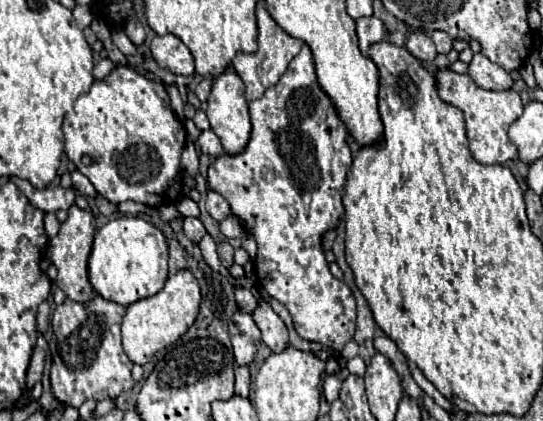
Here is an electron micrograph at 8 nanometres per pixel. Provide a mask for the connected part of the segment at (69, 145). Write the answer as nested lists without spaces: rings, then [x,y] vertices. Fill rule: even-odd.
[[[116,66],[106,78],[98,80],[92,84],[90,92],[88,94],[82,94],[74,100],[74,108],[64,116],[64,124],[62,124],[62,130],[64,130],[64,138],[66,138],[66,156],[76,164],[76,168],[88,176],[88,180],[94,184],[94,188],[98,190],[98,194],[102,194],[104,198],[108,198],[110,202],[114,204],[120,204],[120,202],[126,202],[126,200],[134,200],[134,202],[142,202],[146,206],[152,206],[152,208],[160,208],[160,206],[166,206],[166,204],[174,204],[176,200],[180,200],[180,184],[176,182],[176,174],[180,172],[180,154],[182,154],[182,148],[186,144],[186,130],[184,126],[180,124],[180,120],[174,116],[172,108],[170,108],[170,96],[166,92],[166,88],[160,84],[160,82],[154,82],[154,80],[148,80],[146,76],[138,74],[136,70],[128,68],[128,66]],[[88,154],[94,164],[90,166],[84,166],[82,164],[82,156]]]

